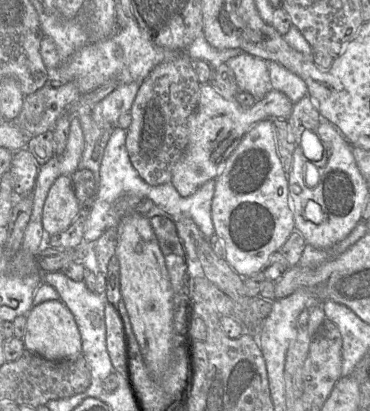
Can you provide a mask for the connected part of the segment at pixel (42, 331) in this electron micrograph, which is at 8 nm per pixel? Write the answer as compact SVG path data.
M60 299L33 306L27 314L23 342L26 350L48 360L76 359L82 355L82 340L77 323L71 311Z

